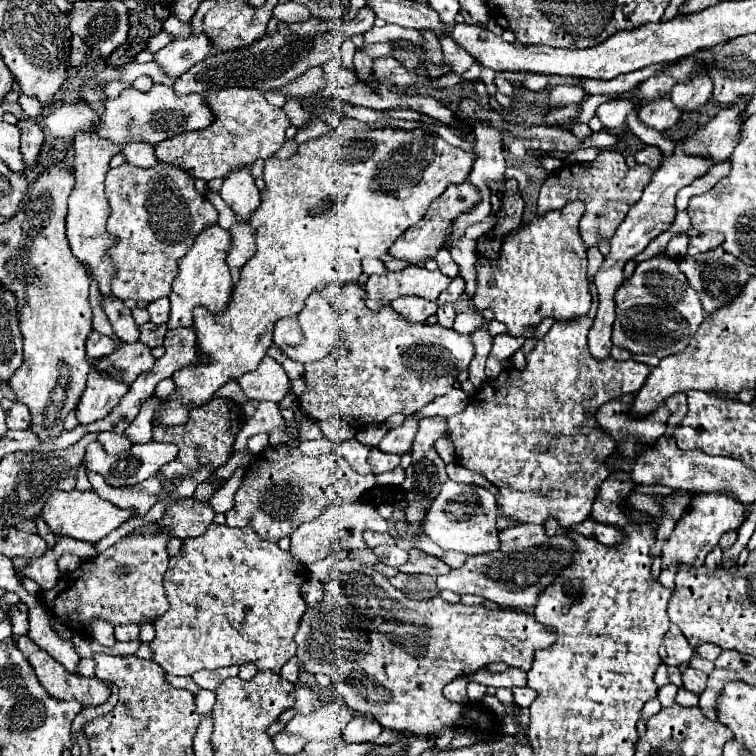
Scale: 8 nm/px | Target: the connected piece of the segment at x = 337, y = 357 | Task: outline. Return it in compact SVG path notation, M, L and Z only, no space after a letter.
M357 282L327 286L323 294L337 308L343 325L329 354L323 360L305 364L303 380L307 388L297 402L315 420L337 416L353 428L363 428L367 422L385 422L391 414L415 414L437 396L447 394L457 374L467 370L475 356L471 338L453 328L441 328L439 324L409 328L391 306L371 312L363 304L365 288Z

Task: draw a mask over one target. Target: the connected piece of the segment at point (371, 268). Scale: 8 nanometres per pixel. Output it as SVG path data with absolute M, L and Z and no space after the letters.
M363 258L363 272L365 274L383 274L387 268L385 268L385 262L379 260L379 258Z

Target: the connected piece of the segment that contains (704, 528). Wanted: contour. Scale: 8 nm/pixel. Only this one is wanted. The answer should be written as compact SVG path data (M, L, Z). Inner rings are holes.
M711 492L711 494L697 494L693 498L691 510L687 512L685 518L681 518L673 530L673 534L669 536L667 544L661 550L661 560L663 566L667 568L671 564L675 564L677 568L681 566L691 566L691 568L701 568L705 562L705 556L719 544L719 538L727 532L727 530L737 530L743 522L743 506L733 500L727 494L719 494L719 492Z

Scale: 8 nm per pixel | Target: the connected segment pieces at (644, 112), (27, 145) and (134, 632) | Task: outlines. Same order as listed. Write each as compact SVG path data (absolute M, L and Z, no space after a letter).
M663 98L663 100L653 100L653 104L641 104L637 116L647 128L663 132L677 124L677 120L681 118L681 110L673 108L673 102L669 98Z
M33 118L19 120L17 126L21 128L21 154L23 154L23 164L25 168L33 168L41 146L43 146L43 130L35 124Z
M125 624L121 628L115 628L115 638L119 642L137 642L139 640L139 626L137 624Z

